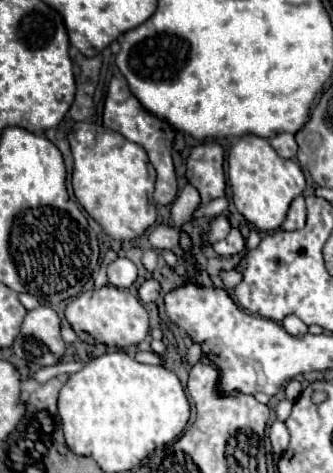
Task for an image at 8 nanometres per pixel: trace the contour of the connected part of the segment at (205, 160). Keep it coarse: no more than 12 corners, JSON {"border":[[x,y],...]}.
{"border":[[201,143],[187,157],[187,181],[203,203],[225,195],[223,149]]}

